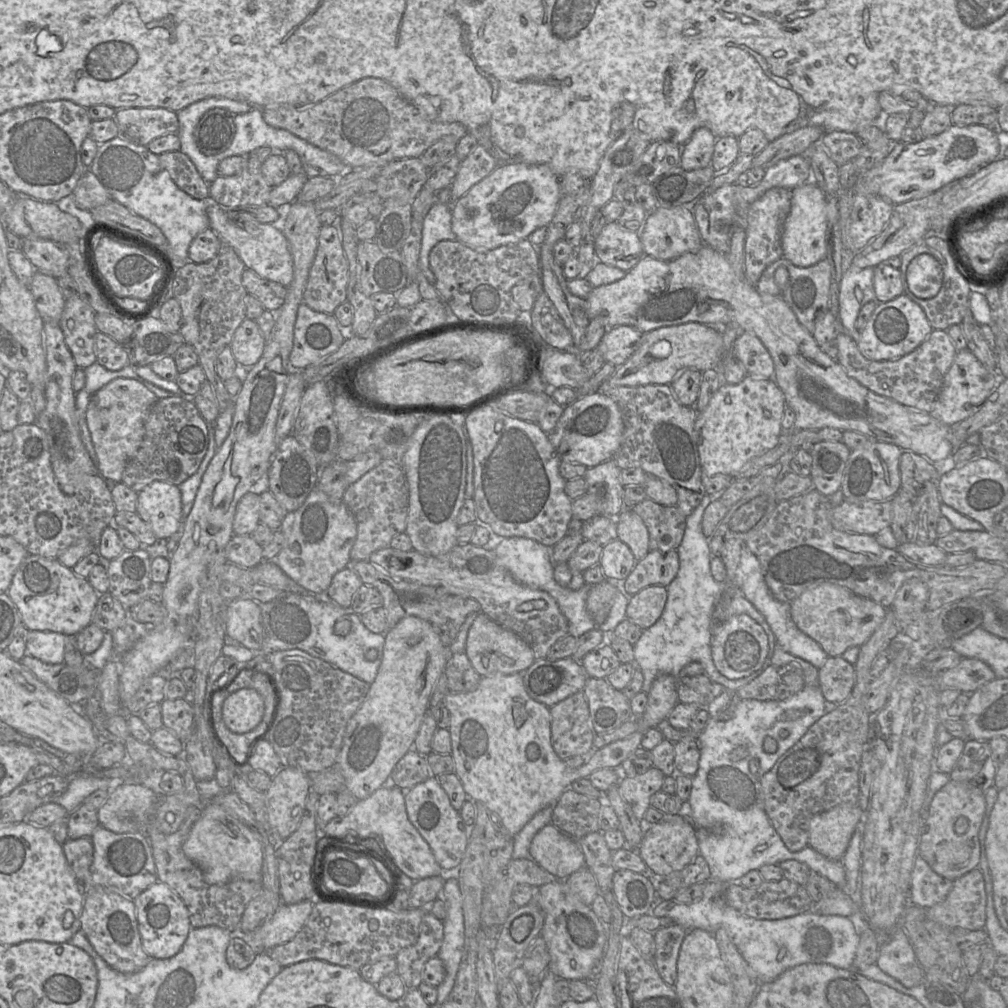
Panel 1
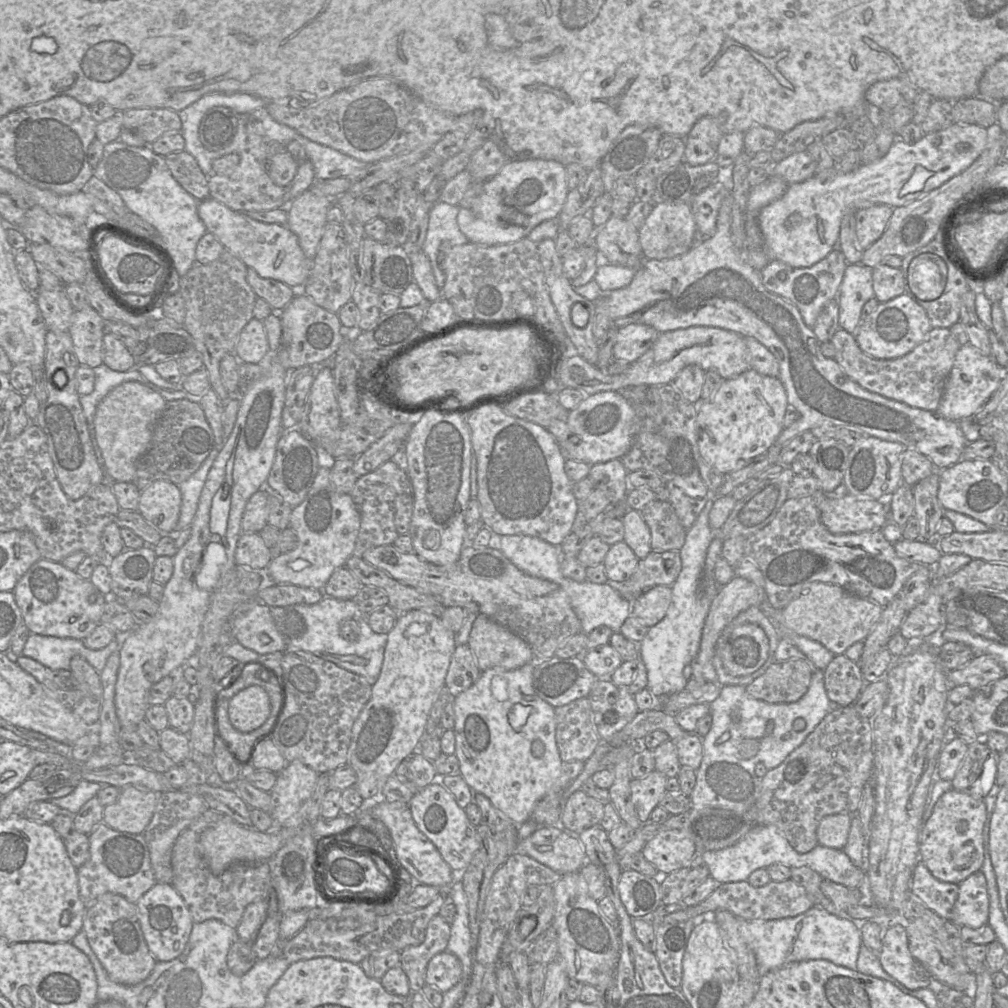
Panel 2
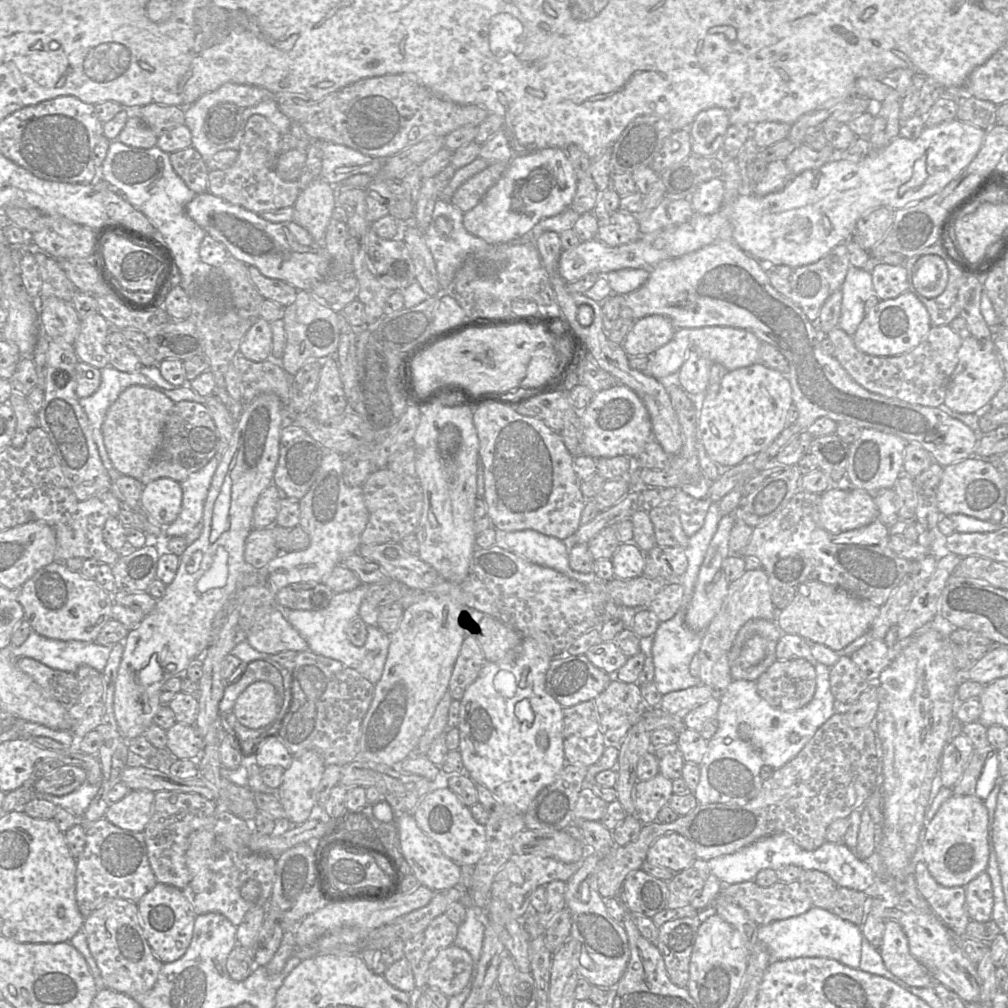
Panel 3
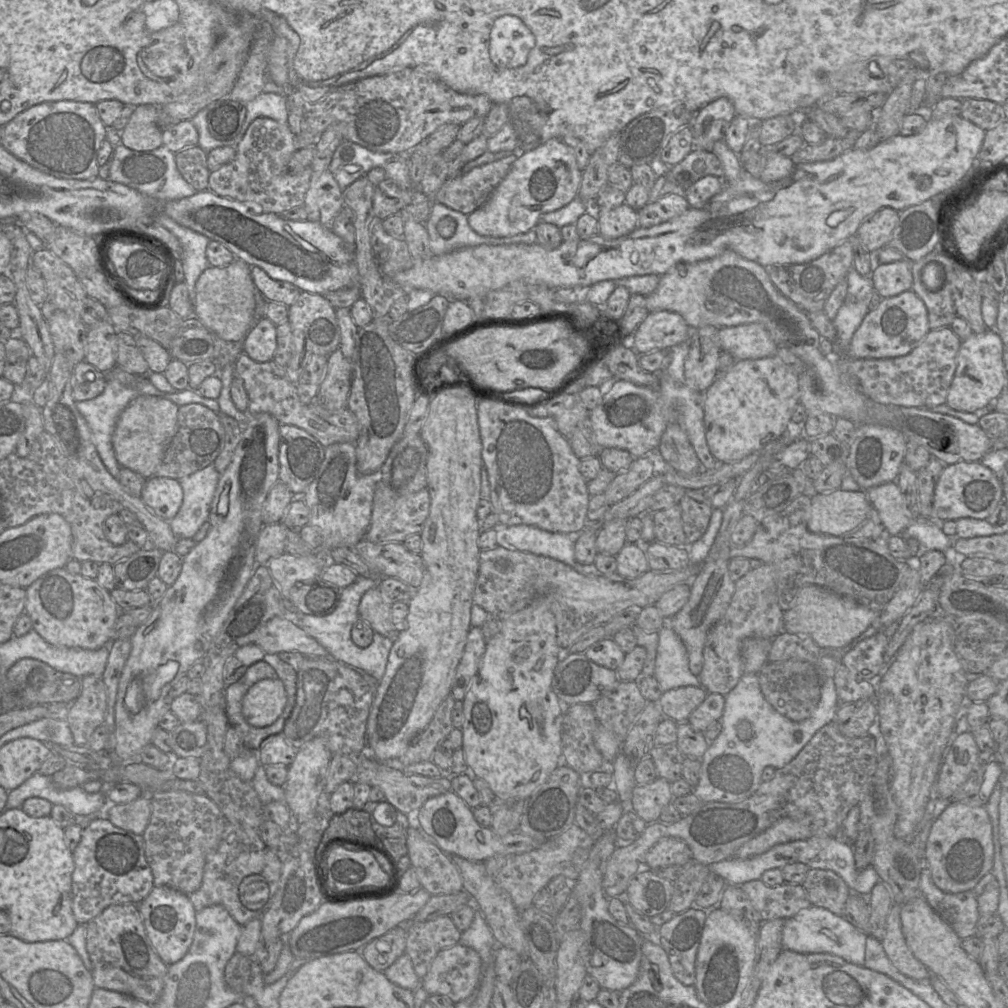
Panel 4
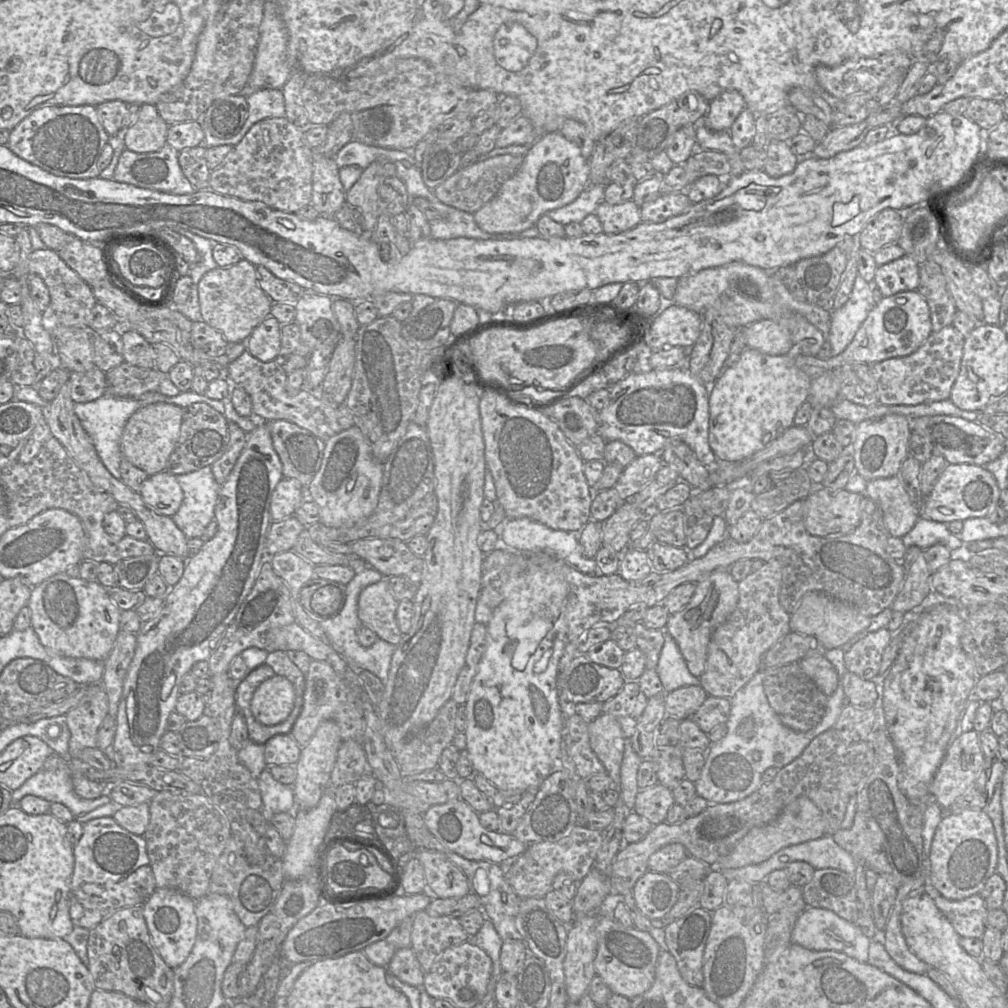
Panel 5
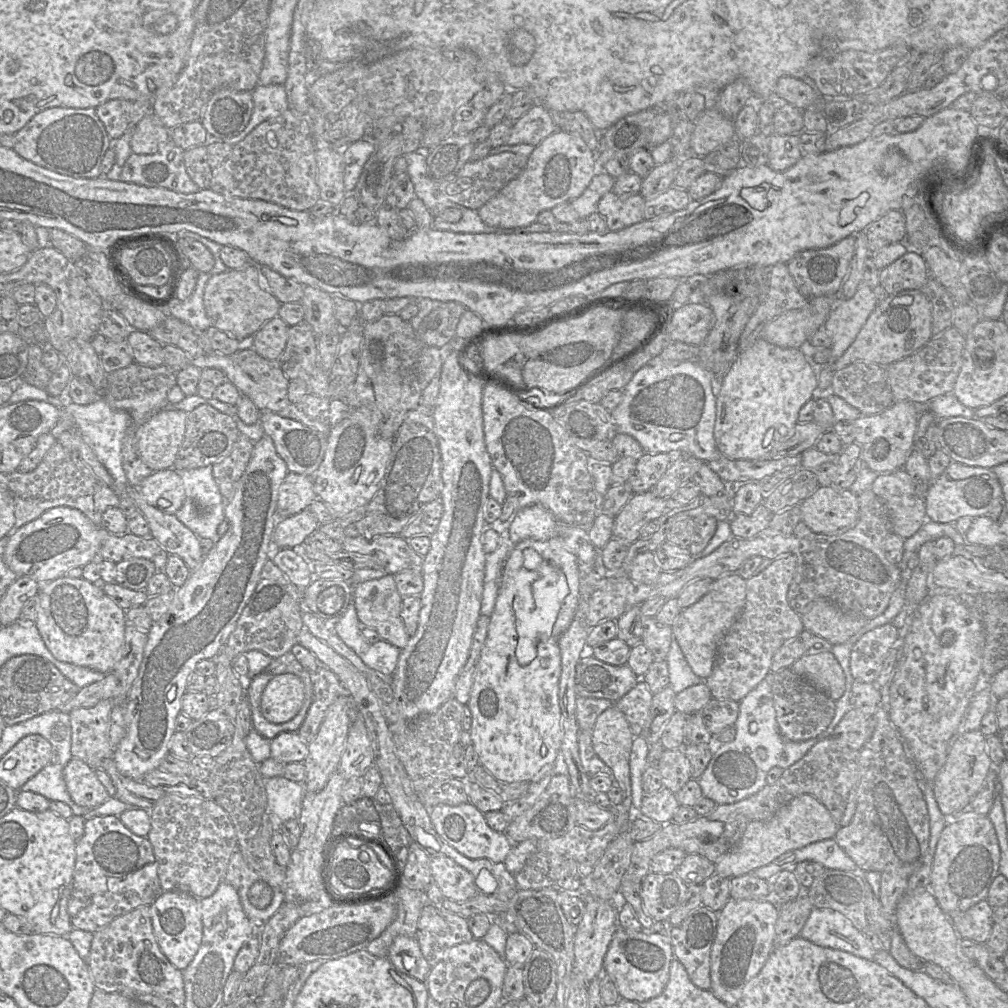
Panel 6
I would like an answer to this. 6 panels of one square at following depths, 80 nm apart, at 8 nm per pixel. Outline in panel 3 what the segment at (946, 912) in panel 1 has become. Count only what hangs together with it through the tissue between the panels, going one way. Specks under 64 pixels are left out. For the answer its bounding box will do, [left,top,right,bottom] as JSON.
[965,871,994,922]

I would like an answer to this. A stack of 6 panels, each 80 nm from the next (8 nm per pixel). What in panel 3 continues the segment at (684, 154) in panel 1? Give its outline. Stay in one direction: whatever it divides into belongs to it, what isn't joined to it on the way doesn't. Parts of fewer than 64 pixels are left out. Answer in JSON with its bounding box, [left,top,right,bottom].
[689,107,729,157]

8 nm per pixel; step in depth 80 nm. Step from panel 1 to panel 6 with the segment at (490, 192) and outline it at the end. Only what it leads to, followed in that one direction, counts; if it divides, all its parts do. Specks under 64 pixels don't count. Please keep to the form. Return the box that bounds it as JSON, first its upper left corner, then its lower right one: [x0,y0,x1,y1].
[477,130,598,228]

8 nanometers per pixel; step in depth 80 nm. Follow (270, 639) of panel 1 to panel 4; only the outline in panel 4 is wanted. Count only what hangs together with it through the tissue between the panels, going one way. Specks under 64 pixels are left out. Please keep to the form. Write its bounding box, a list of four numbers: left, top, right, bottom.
[296,576,393,681]

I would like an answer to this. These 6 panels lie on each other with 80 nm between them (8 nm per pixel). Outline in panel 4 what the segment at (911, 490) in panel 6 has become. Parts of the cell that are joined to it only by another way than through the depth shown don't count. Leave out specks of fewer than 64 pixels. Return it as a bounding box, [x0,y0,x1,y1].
[865,481,914,535]

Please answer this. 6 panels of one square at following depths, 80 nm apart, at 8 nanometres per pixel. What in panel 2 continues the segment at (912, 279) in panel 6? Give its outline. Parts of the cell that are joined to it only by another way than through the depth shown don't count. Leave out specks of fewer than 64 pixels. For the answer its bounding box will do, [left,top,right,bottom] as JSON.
[872,264,905,302]

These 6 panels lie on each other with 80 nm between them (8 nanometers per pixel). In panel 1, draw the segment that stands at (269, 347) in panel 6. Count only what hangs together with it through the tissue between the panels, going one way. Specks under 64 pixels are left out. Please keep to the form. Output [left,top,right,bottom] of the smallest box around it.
[229,318,265,366]

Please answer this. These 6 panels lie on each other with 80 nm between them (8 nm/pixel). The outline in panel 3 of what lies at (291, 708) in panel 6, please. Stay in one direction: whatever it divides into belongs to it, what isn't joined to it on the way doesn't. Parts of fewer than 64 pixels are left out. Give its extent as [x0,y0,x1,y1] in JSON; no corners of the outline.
[233,681,280,729]

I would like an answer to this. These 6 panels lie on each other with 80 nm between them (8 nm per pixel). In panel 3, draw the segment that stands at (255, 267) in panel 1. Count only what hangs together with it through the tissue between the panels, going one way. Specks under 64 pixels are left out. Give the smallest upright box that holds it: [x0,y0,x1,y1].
[185,191,331,292]

